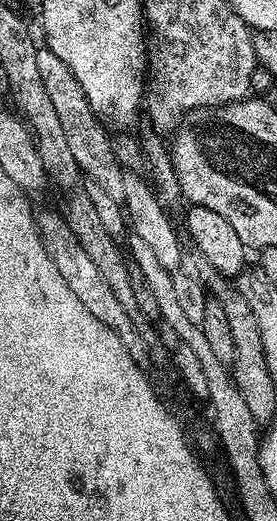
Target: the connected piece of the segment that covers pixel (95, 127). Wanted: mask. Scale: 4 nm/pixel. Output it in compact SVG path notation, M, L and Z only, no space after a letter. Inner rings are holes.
M48 48L38 49L37 59L39 72L43 76L43 84L47 88L47 96L51 96L51 104L63 124L63 132L67 135L67 145L71 147L71 156L75 156L75 164L79 164L86 178L95 180L108 195L113 196L120 204L124 203L123 180L126 171L121 170L121 162L113 151L113 142L109 139L110 131L102 125L89 106L87 96L83 96L83 88L79 88L79 80L75 80L71 68L67 68L67 64L63 64L63 60L55 56L55 52L51 52Z

